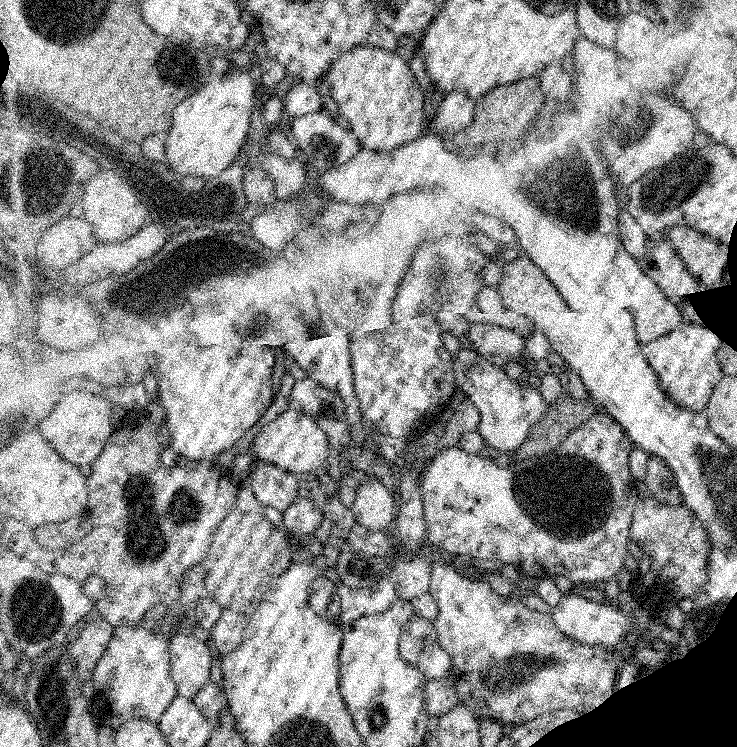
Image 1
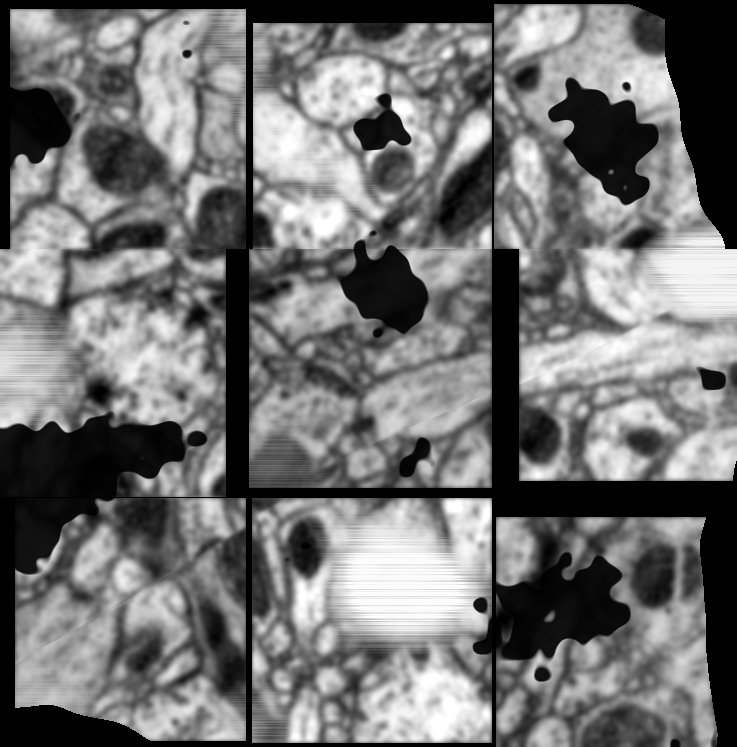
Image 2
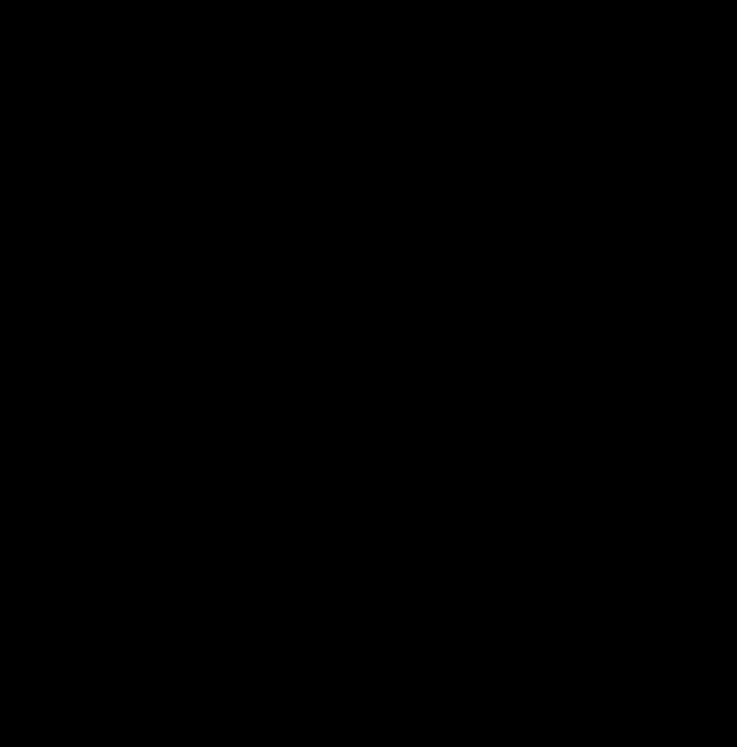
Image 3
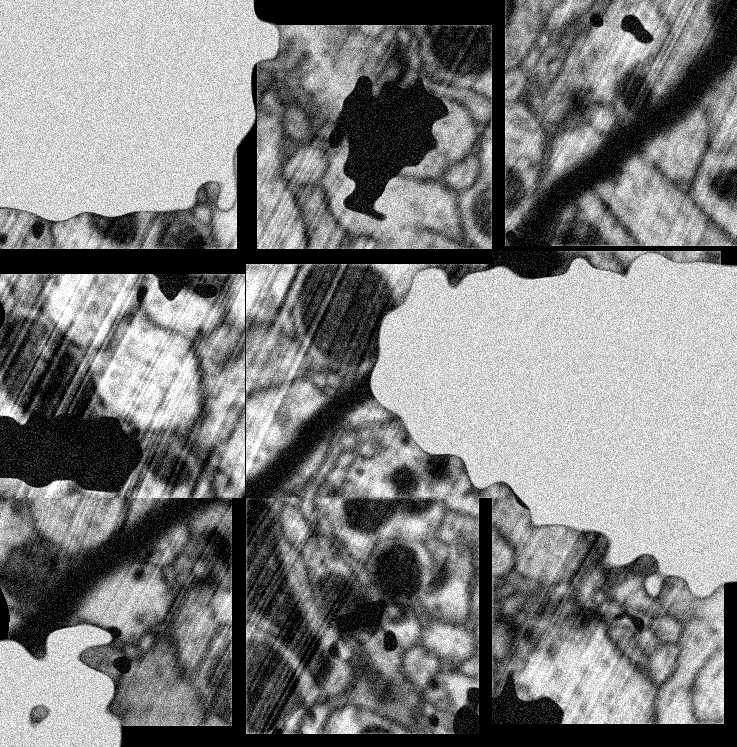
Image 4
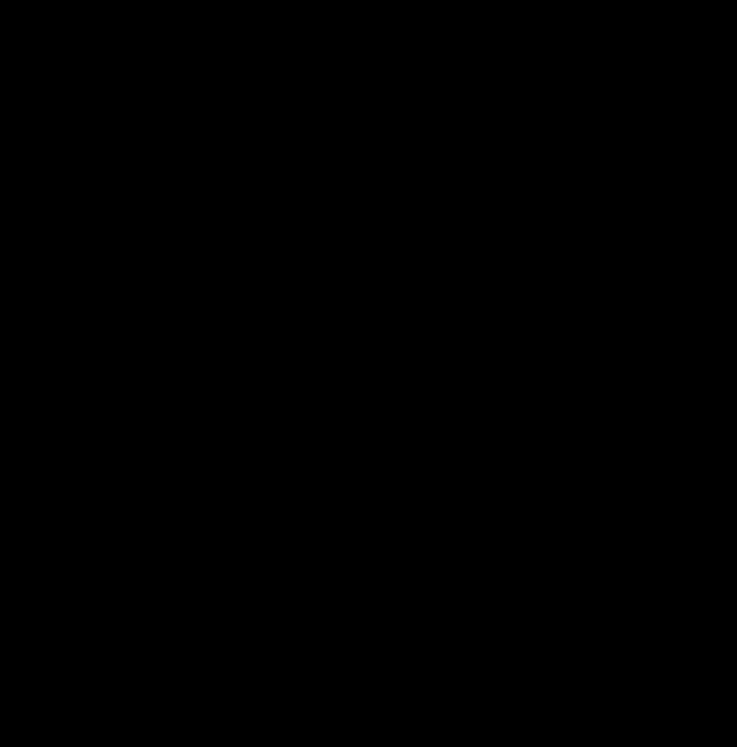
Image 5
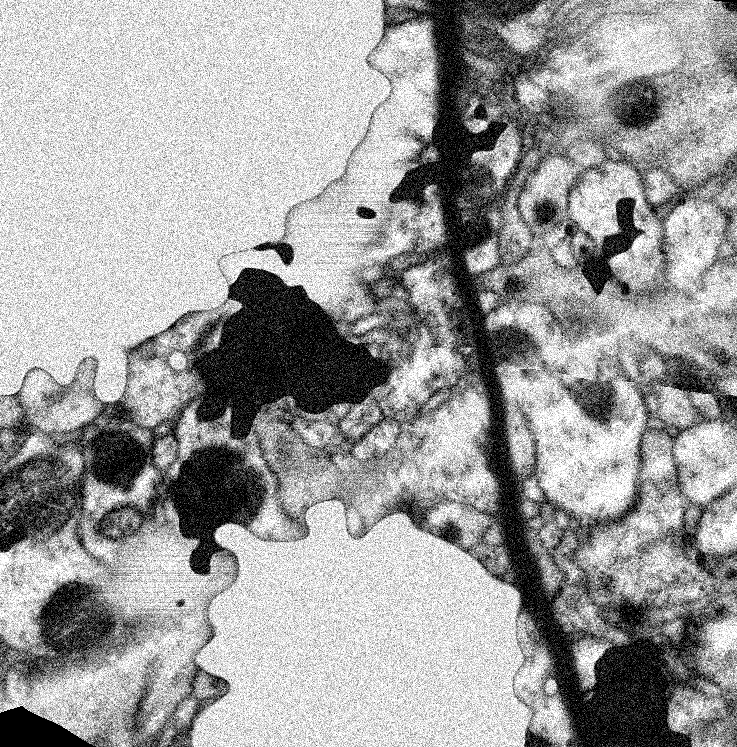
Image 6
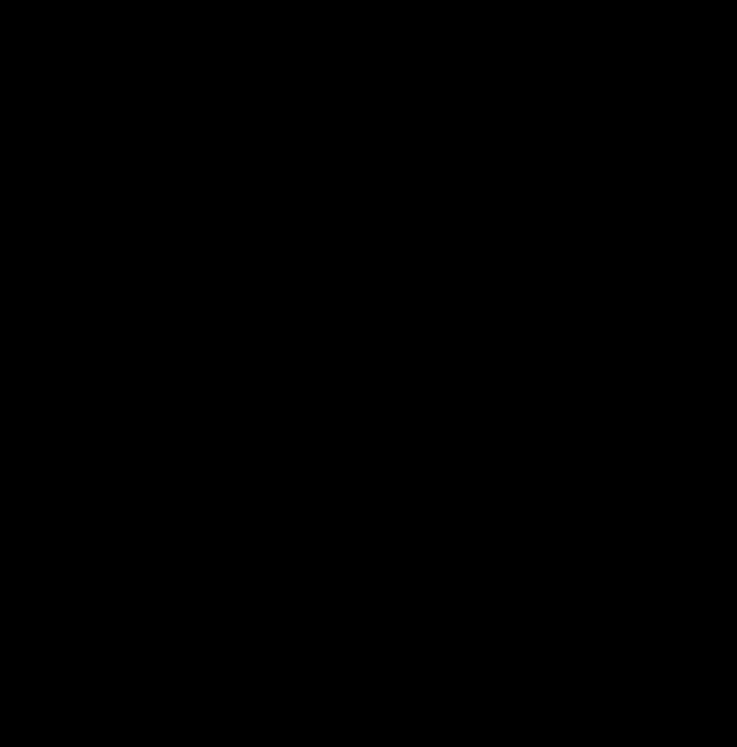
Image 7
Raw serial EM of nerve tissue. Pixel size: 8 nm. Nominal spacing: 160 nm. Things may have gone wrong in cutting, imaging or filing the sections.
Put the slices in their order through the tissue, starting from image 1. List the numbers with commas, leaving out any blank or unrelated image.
1, 6, 4, 2

